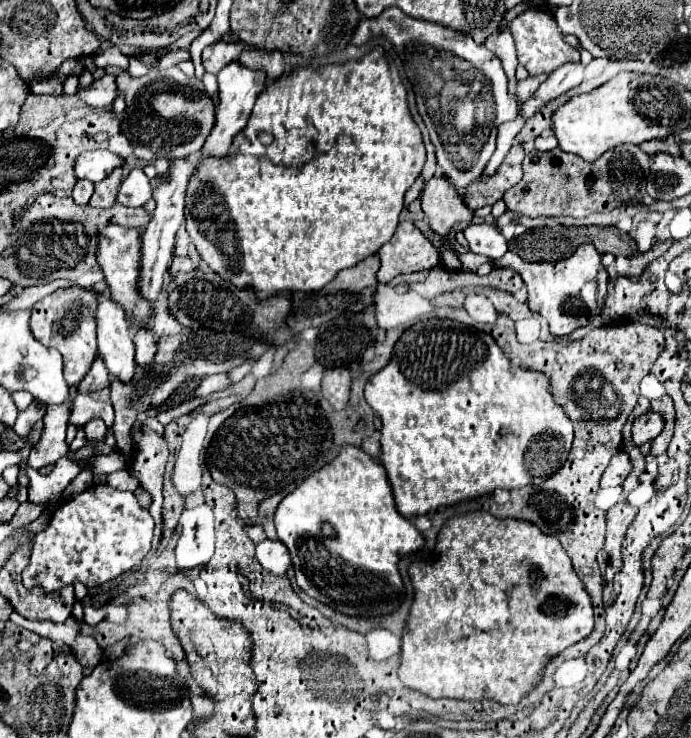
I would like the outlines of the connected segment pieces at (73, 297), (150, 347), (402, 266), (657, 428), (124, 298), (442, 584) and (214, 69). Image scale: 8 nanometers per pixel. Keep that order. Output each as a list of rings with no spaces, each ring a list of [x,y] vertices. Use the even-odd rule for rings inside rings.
[[[78,286],[58,288],[48,294],[32,308],[30,328],[34,338],[42,344],[56,348],[64,358],[64,378],[68,384],[78,384],[86,370],[90,370],[90,362],[94,362],[96,354],[96,326],[94,326],[94,292]]]
[[[150,328],[136,330],[134,334],[134,346],[136,346],[136,362],[146,368],[150,366],[150,360],[154,360],[156,354],[156,340]]]
[[[400,222],[394,236],[376,252],[380,258],[378,282],[388,284],[400,274],[410,274],[424,268],[434,268],[440,260],[440,250],[412,224]]]
[[[646,412],[632,422],[632,442],[636,446],[654,440],[664,428],[664,418],[656,412]]]
[[[110,224],[104,226],[102,232],[98,232],[98,250],[96,250],[96,260],[110,284],[110,292],[112,298],[118,298],[118,302],[122,302],[122,308],[126,310],[126,316],[134,314],[134,318],[138,318],[134,328],[142,328],[144,320],[150,316],[152,308],[148,302],[142,302],[142,298],[138,298],[138,266],[140,266],[140,230],[134,228],[124,228],[118,224]]]
[[[482,510],[448,518],[438,532],[434,556],[436,556],[434,560],[416,560],[408,566],[408,574],[414,586],[414,600],[408,614],[408,626],[404,626],[404,634],[402,634],[402,650],[400,650],[400,666],[398,666],[398,676],[402,684],[414,690],[420,690],[430,698],[466,698],[466,700],[492,698],[500,704],[518,704],[520,698],[526,696],[540,682],[542,668],[546,666],[546,662],[558,656],[574,642],[586,638],[594,628],[590,596],[586,596],[586,590],[580,578],[576,578],[576,572],[570,564],[568,554],[562,550],[558,538],[540,532],[538,526],[534,526],[532,522],[526,522],[522,518],[496,518]]]
[[[218,40],[202,52],[202,64],[204,64],[206,72],[218,74],[224,66],[228,66],[232,60],[236,60],[240,56],[240,52],[242,52],[240,42]]]

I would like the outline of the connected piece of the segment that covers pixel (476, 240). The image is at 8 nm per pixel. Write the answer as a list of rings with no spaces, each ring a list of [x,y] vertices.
[[[472,224],[464,230],[464,236],[472,252],[484,254],[492,260],[500,260],[508,250],[506,238],[492,224]]]

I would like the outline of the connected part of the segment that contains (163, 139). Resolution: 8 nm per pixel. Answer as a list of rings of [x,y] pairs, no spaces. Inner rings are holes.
[[[178,66],[132,78],[128,72],[116,76],[116,86],[126,96],[122,134],[130,140],[136,158],[154,162],[158,158],[184,158],[200,152],[214,126],[214,104],[198,78],[188,78]]]

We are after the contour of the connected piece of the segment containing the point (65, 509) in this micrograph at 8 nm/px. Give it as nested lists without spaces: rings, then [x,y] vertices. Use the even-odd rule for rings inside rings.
[[[98,484],[90,486],[76,498],[60,504],[50,518],[50,524],[46,530],[36,534],[32,556],[28,568],[22,572],[22,580],[26,588],[32,586],[42,586],[46,592],[54,592],[60,586],[74,584],[80,580],[84,586],[100,586],[104,582],[114,580],[126,570],[132,570],[142,562],[142,558],[150,552],[150,540],[152,540],[152,530],[154,530],[154,520],[150,518],[148,510],[144,510],[136,496],[132,492],[120,492],[108,484]]]

